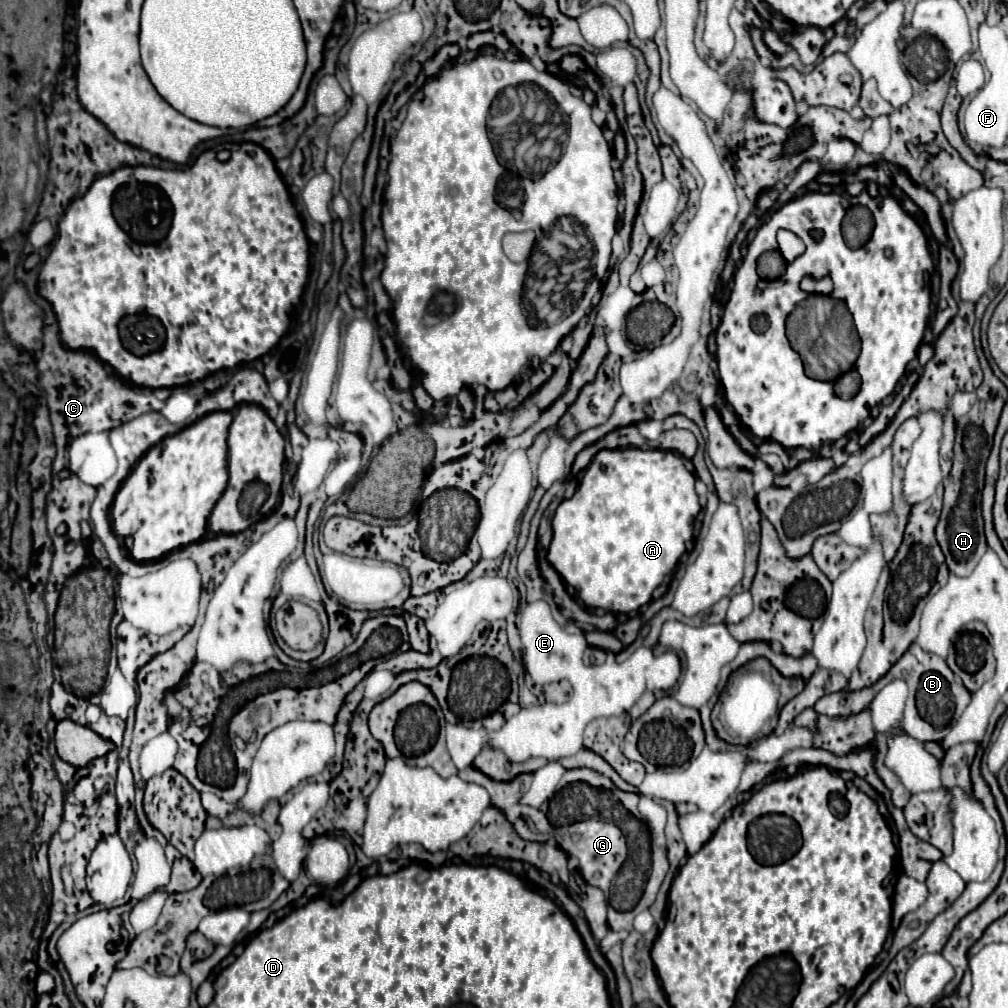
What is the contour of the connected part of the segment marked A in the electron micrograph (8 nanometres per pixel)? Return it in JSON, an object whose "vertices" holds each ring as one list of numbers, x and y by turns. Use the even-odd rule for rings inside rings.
{"vertices":[[640,448,600,450,594,456,592,464,586,468,582,482,580,482,578,490,574,492,574,496,570,500,564,500,554,514,554,520,552,520,554,538,552,538,552,544,548,548,548,562,556,568,556,572,562,576,562,580,576,590,578,600,586,608,606,610,606,612,612,612,612,614,634,612,642,604,648,604,652,600,652,592,662,584,662,580,678,564,680,556,686,552,686,542,692,540,692,536,694,536,694,520,696,520,698,512,700,512,700,502,698,502,698,496,696,496,696,490,694,490,694,476,692,476,692,472,686,470,684,460,678,454,668,452,668,450,640,450]]}

